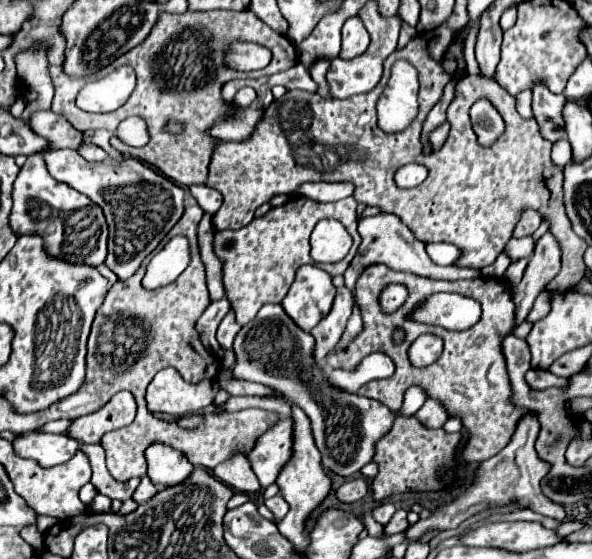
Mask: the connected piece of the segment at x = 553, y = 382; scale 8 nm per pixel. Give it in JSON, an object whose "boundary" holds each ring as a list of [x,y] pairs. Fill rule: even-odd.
{"boundary":[[[532,369],[526,373],[526,381],[532,389],[546,389],[546,387],[564,387],[568,384],[568,378],[556,377],[550,371]]]}

